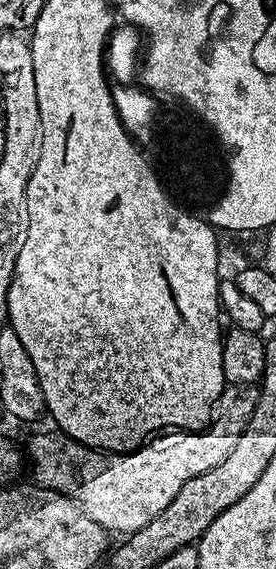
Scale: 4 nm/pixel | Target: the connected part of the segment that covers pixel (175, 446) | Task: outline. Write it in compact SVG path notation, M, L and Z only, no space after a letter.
M227 385L217 397L217 401L211 406L211 421L202 431L180 431L171 434L159 433L150 441L144 442L142 447L136 447L134 451L122 453L108 453L97 451L78 443L76 439L70 439L58 429L43 431L35 435L25 446L25 455L29 460L29 471L35 474L34 482L40 487L48 487L81 505L93 521L104 527L109 533L128 537L135 531L145 528L145 525L173 501L177 493L184 488L190 478L200 477L201 474L215 469L225 461L229 453L236 448L241 433L245 433L246 423L252 420L253 411L257 406L259 387L255 385Z

